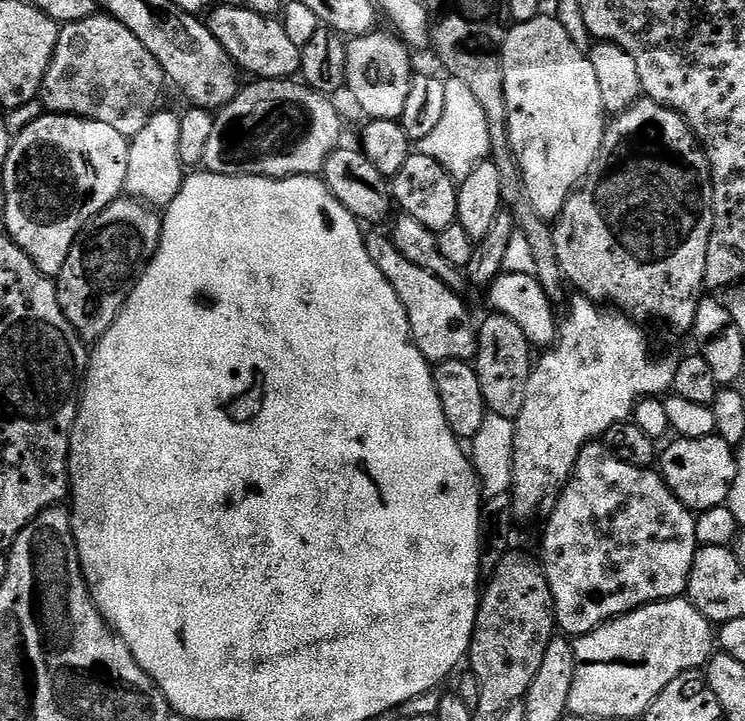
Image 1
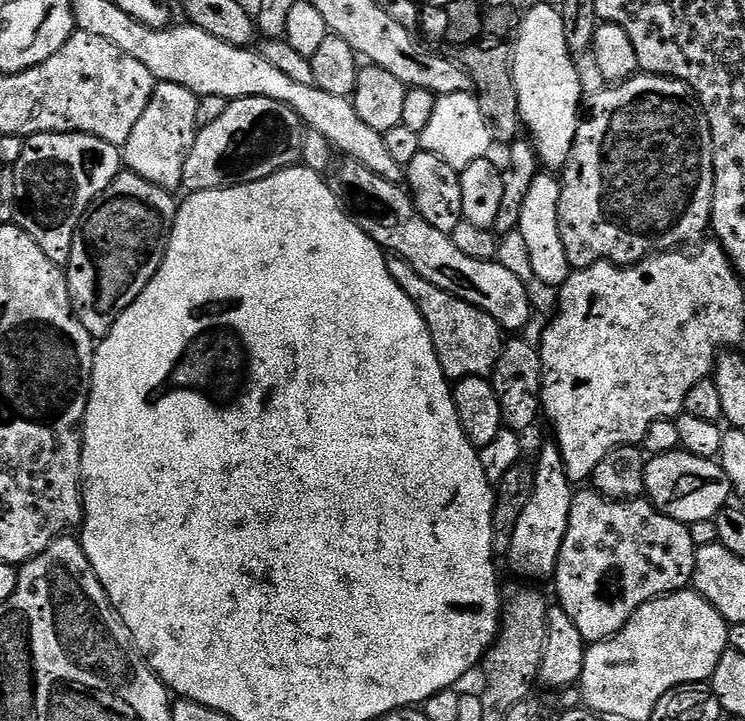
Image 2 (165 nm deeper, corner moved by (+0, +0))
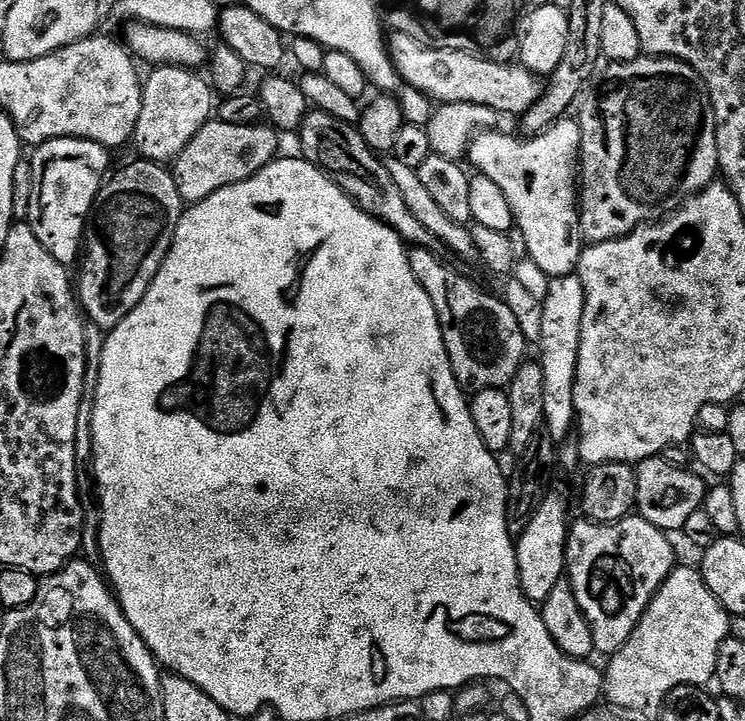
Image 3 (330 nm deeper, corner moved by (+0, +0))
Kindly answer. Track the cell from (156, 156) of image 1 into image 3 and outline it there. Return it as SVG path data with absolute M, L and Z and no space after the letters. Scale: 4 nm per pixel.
M153 67L152 72L147 73L146 79L143 81L144 93L142 94L142 114L138 114L138 122L136 123L136 135L134 137L134 145L141 157L146 160L152 160L156 164L167 165L169 162L175 161L176 157L182 154L182 150L186 150L188 143L198 134L198 130L202 130L209 124L214 116L214 100L212 104L212 96L214 97L214 89L207 79L200 77L199 71L191 68L162 68Z

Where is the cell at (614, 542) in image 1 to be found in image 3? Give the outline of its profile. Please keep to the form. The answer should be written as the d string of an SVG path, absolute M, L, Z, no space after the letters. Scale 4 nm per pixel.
M639 514L627 516L613 524L596 524L587 518L580 518L577 524L575 521L568 530L565 562L566 579L572 584L574 598L590 626L590 634L594 634L596 652L604 655L604 658L611 658L627 642L630 634L634 634L654 594L662 582L666 582L673 568L677 567L674 551L667 541L667 533Z

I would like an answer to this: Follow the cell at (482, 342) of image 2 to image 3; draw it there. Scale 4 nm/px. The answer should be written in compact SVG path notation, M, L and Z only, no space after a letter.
M428 246L409 247L408 261L414 278L418 278L422 290L430 294L430 302L434 302L446 354L450 358L456 380L465 390L507 389L514 374L526 362L524 351L530 348L513 311L499 295L491 296L486 289L479 288L470 277L451 268L442 257L435 256L432 250Z

